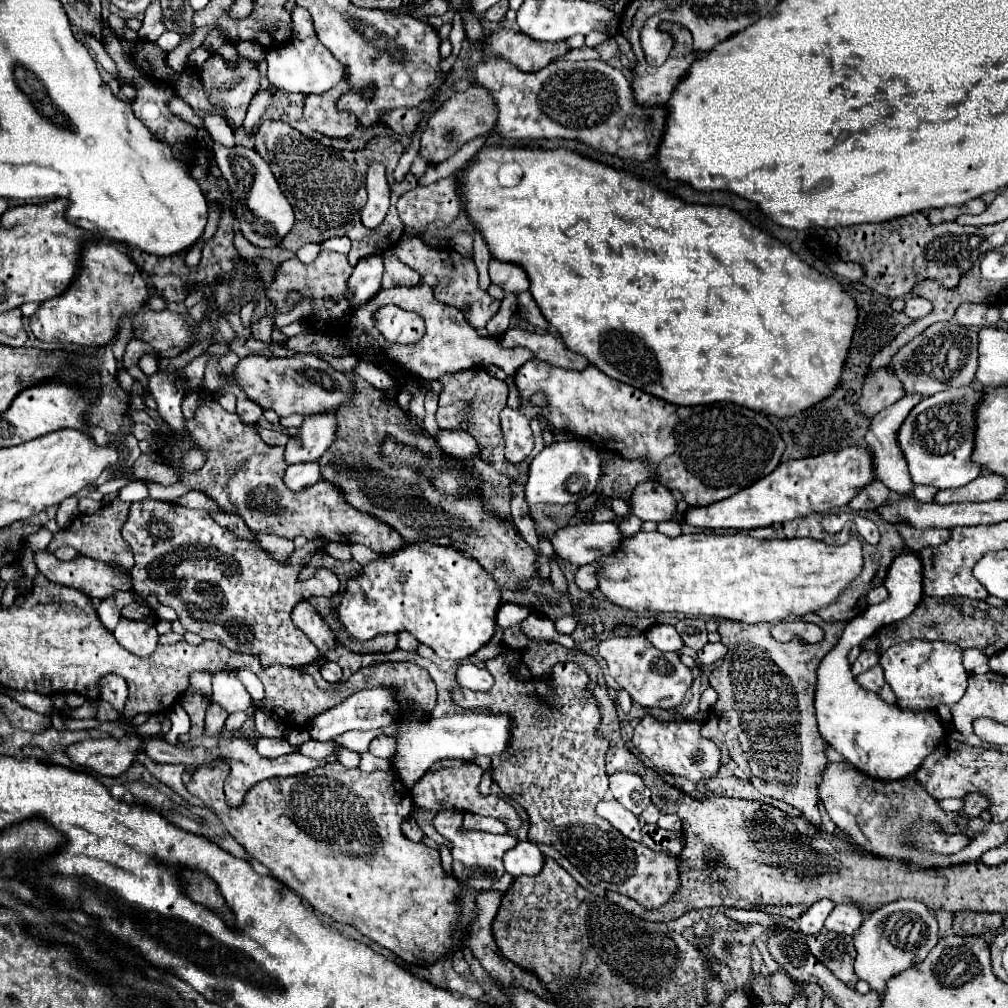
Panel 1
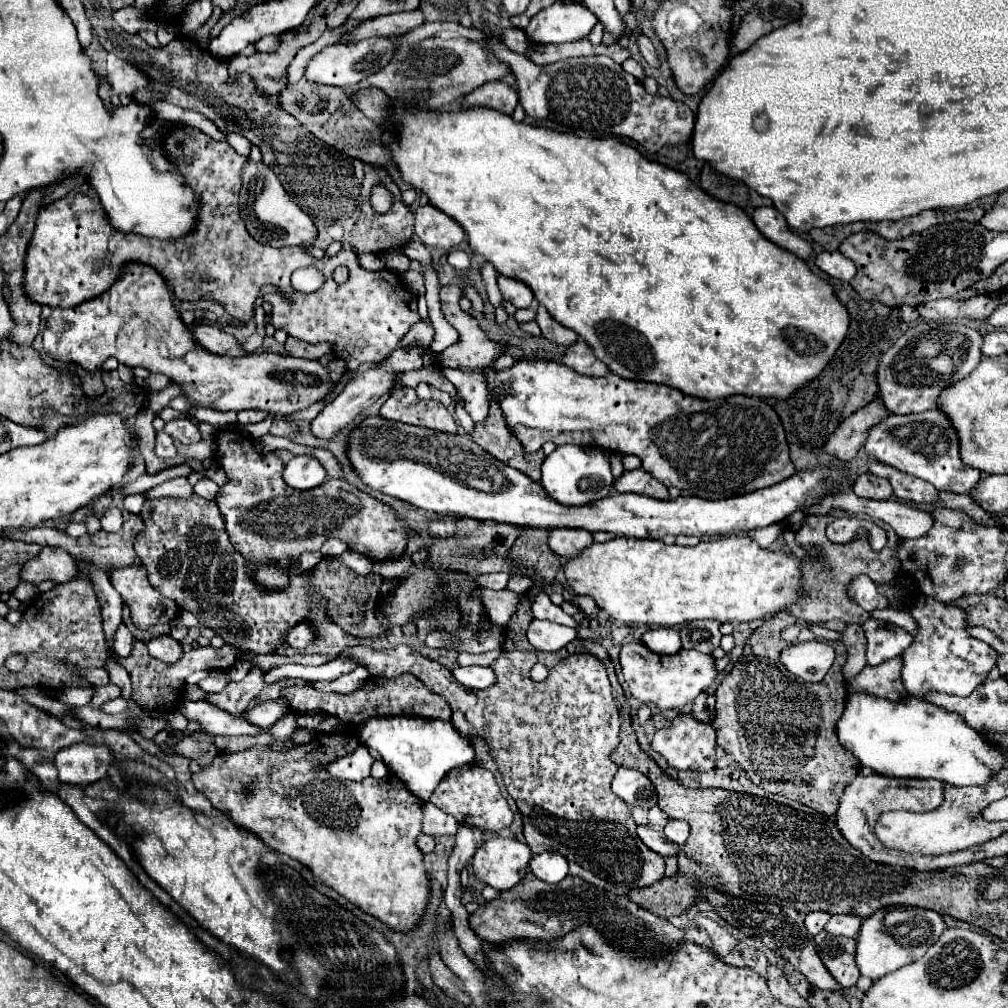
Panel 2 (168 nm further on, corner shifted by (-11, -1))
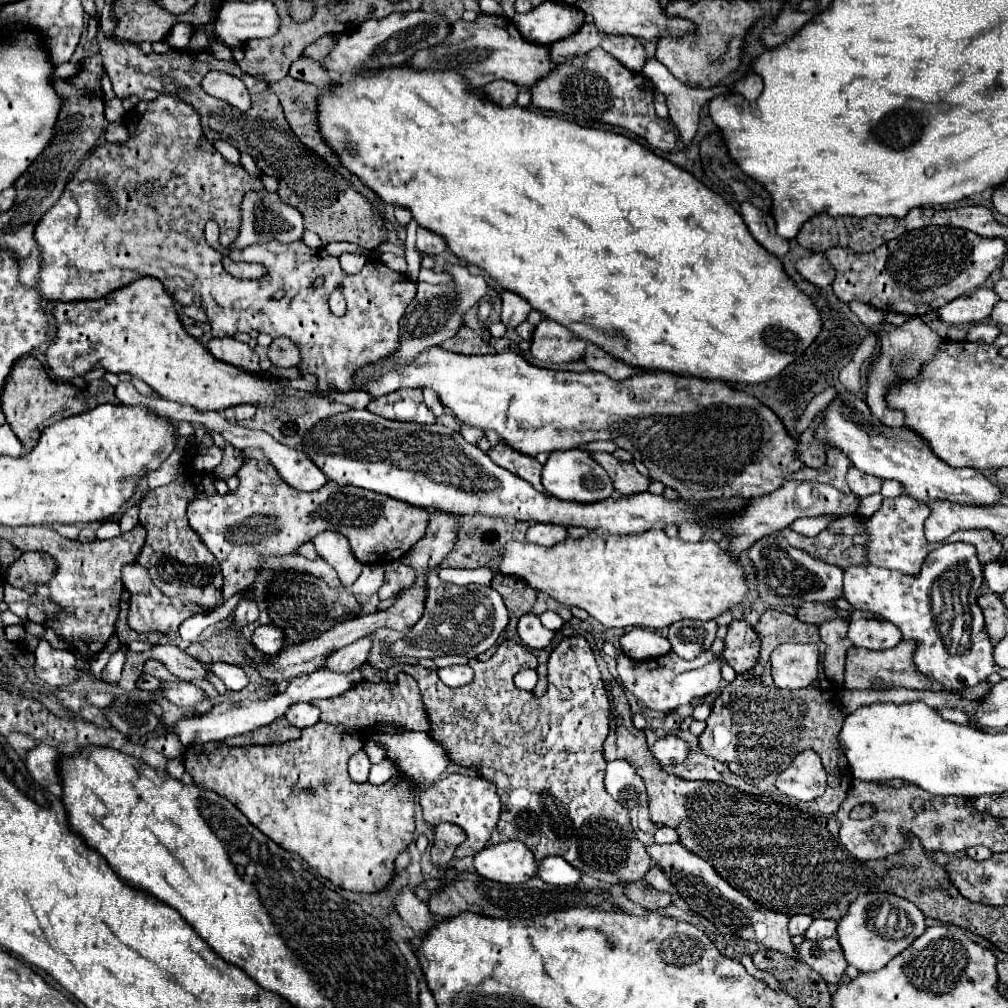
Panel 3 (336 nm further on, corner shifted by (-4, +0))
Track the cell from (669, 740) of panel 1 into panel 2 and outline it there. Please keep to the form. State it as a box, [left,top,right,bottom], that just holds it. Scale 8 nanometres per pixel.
[652,714,716,772]

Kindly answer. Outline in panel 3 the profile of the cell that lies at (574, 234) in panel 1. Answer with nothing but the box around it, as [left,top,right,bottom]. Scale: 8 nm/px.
[317,67,823,385]

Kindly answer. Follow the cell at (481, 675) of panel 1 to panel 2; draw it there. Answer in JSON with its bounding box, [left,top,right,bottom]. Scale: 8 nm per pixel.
[452,666,496,690]

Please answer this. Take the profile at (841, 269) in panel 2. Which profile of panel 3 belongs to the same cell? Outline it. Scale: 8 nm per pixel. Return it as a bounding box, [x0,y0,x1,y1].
[797,253,835,287]

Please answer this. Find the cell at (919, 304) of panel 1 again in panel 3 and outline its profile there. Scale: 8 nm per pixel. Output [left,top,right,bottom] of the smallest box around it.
[937,287,1001,325]

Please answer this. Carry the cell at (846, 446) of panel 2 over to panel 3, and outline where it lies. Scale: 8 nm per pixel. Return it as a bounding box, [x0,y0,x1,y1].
[791,449,849,493]

